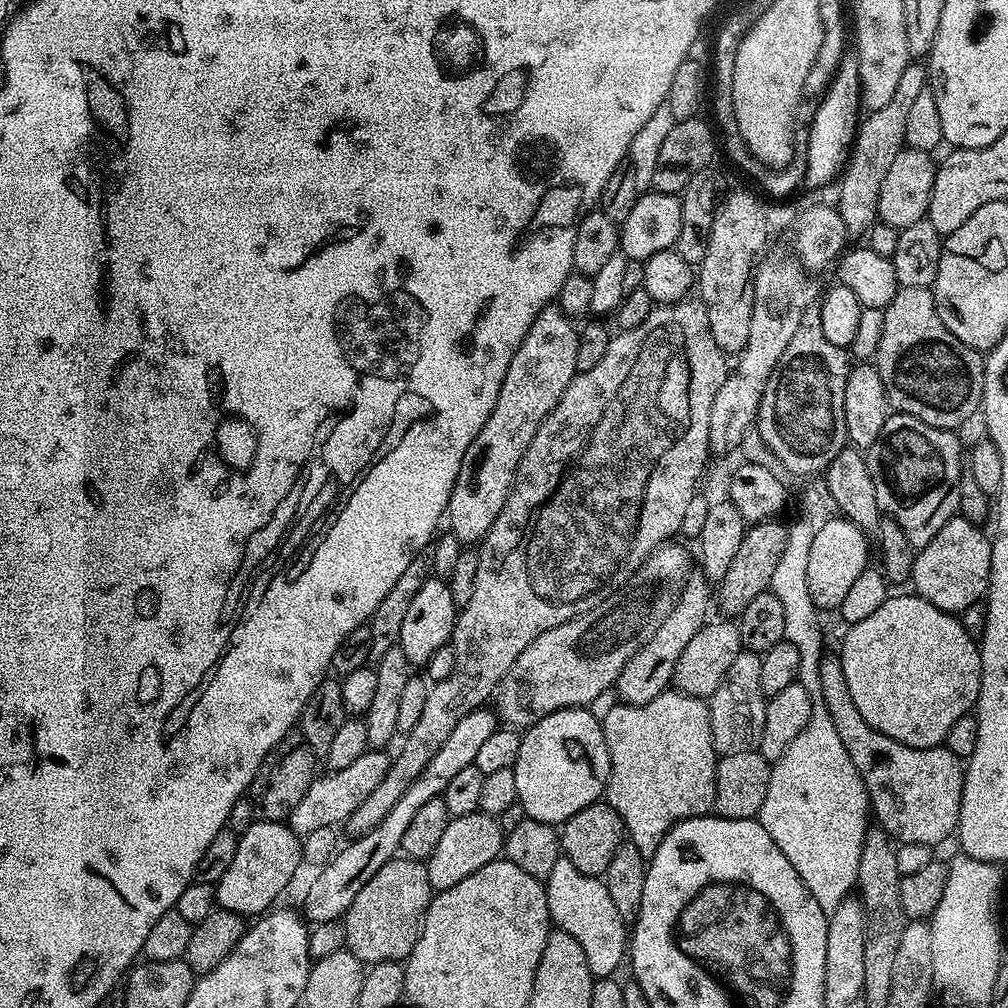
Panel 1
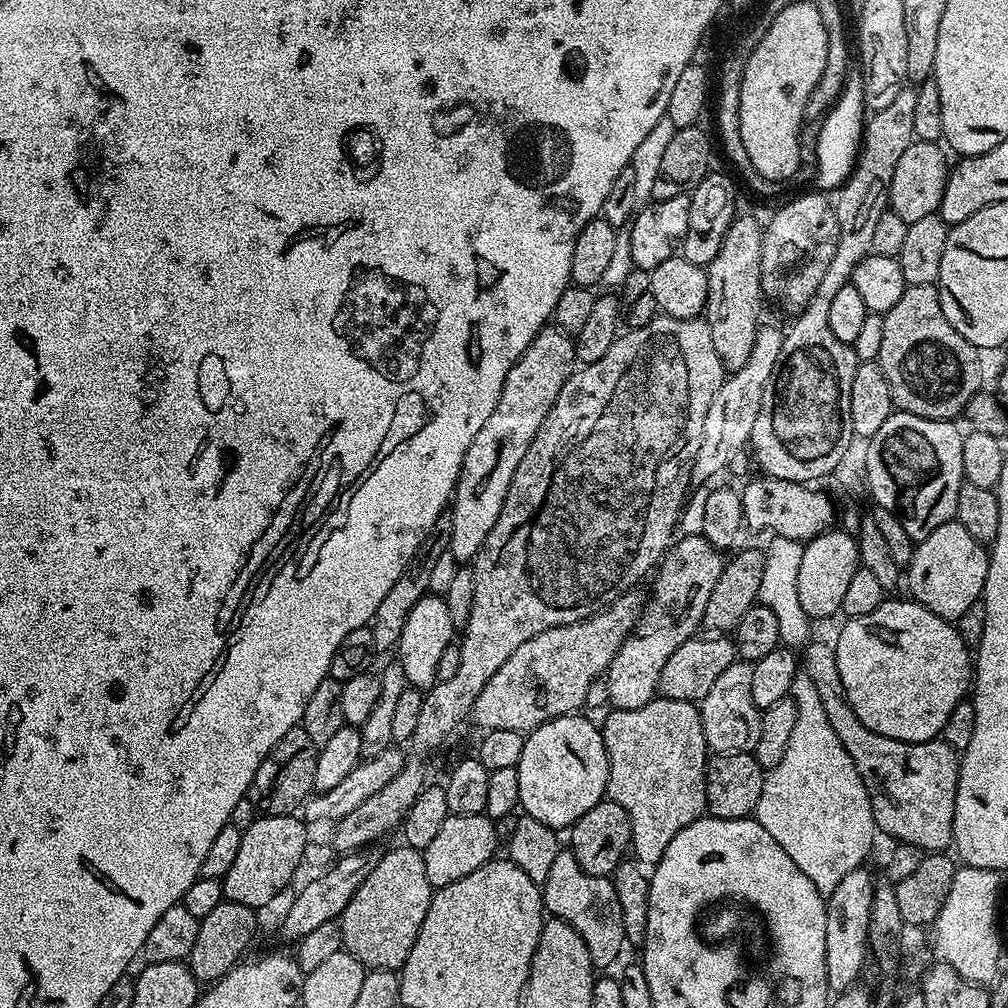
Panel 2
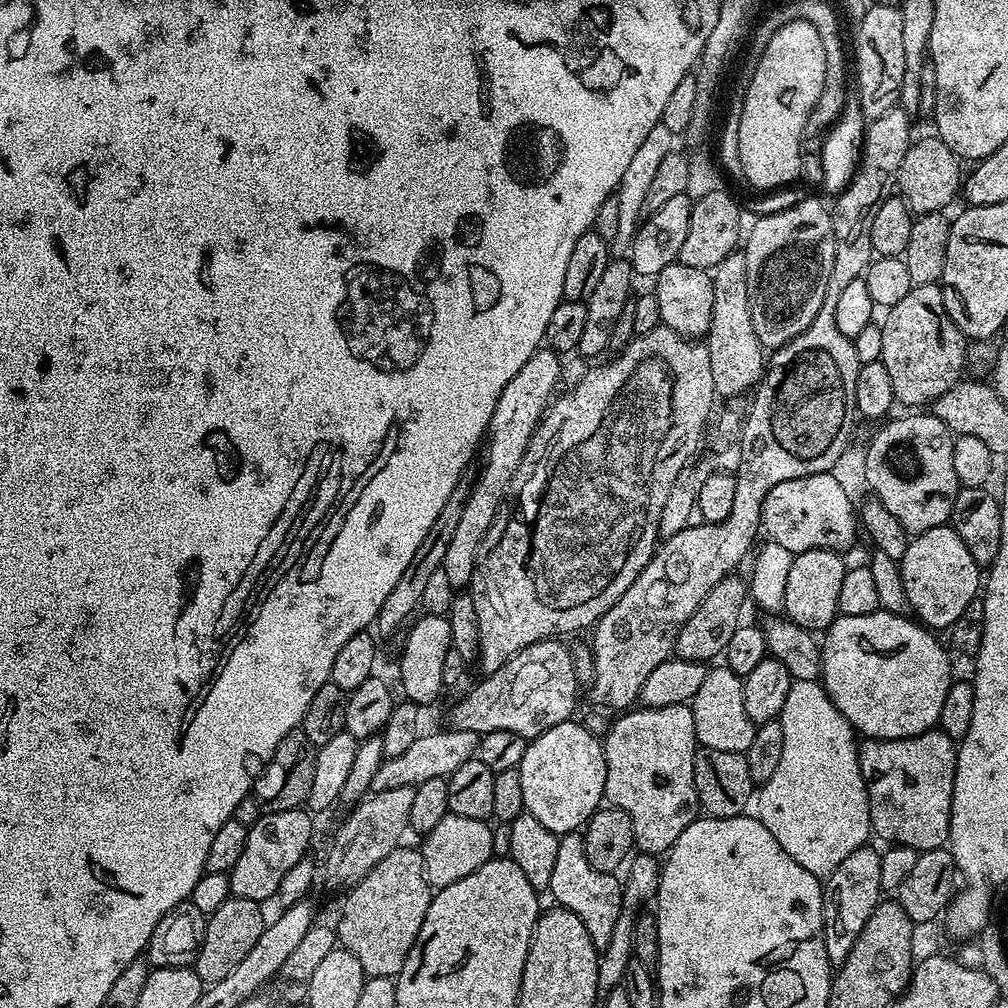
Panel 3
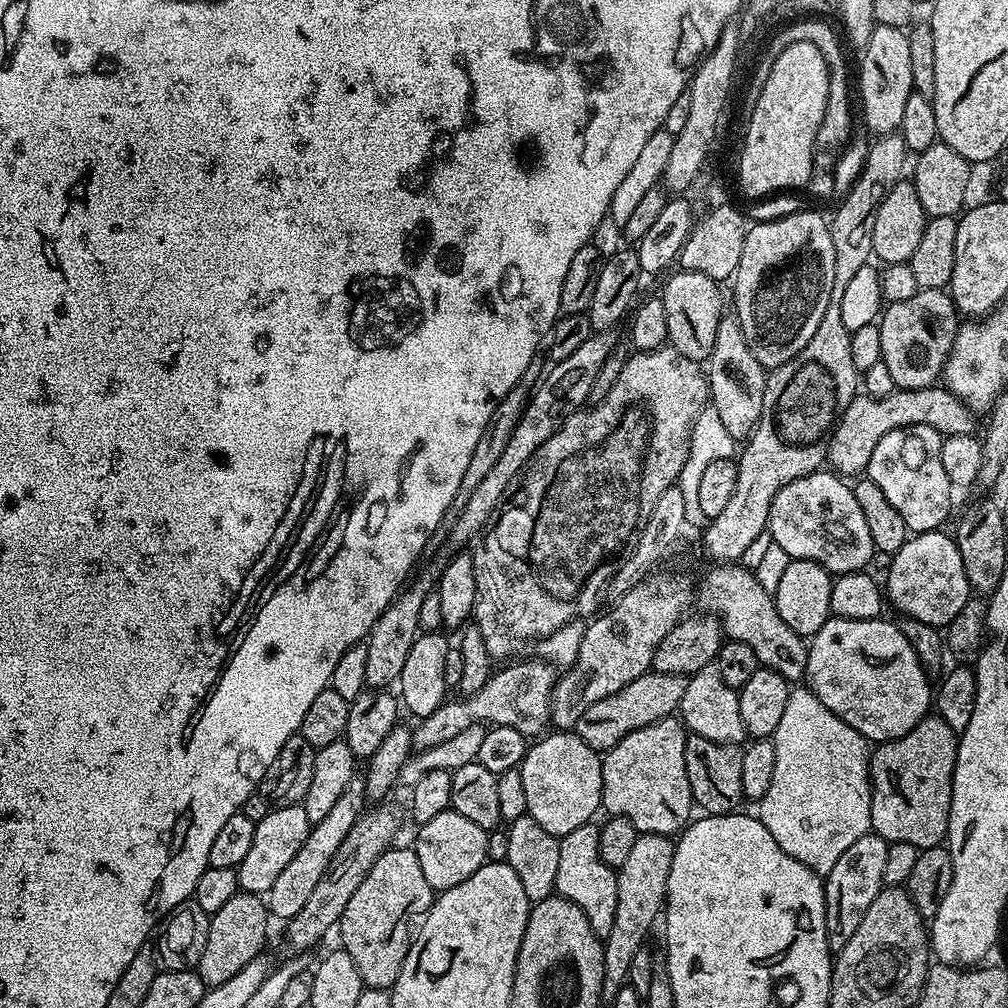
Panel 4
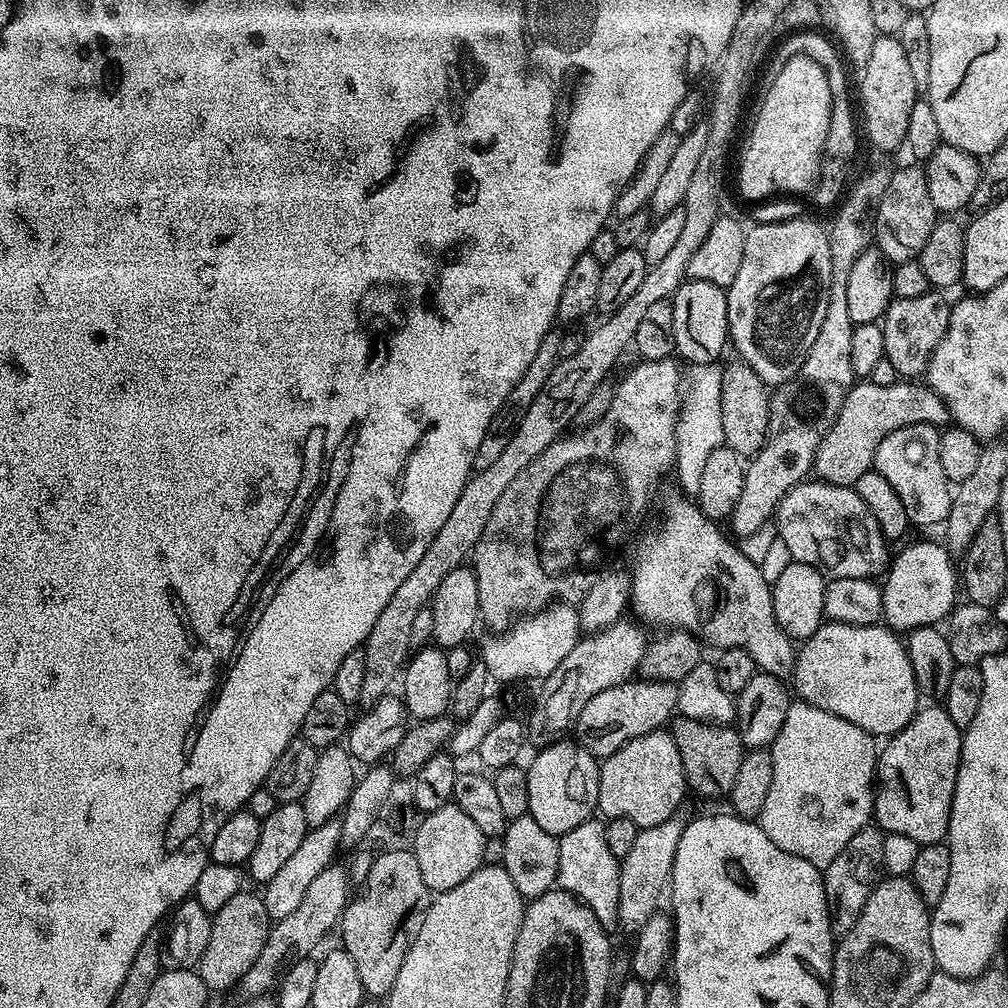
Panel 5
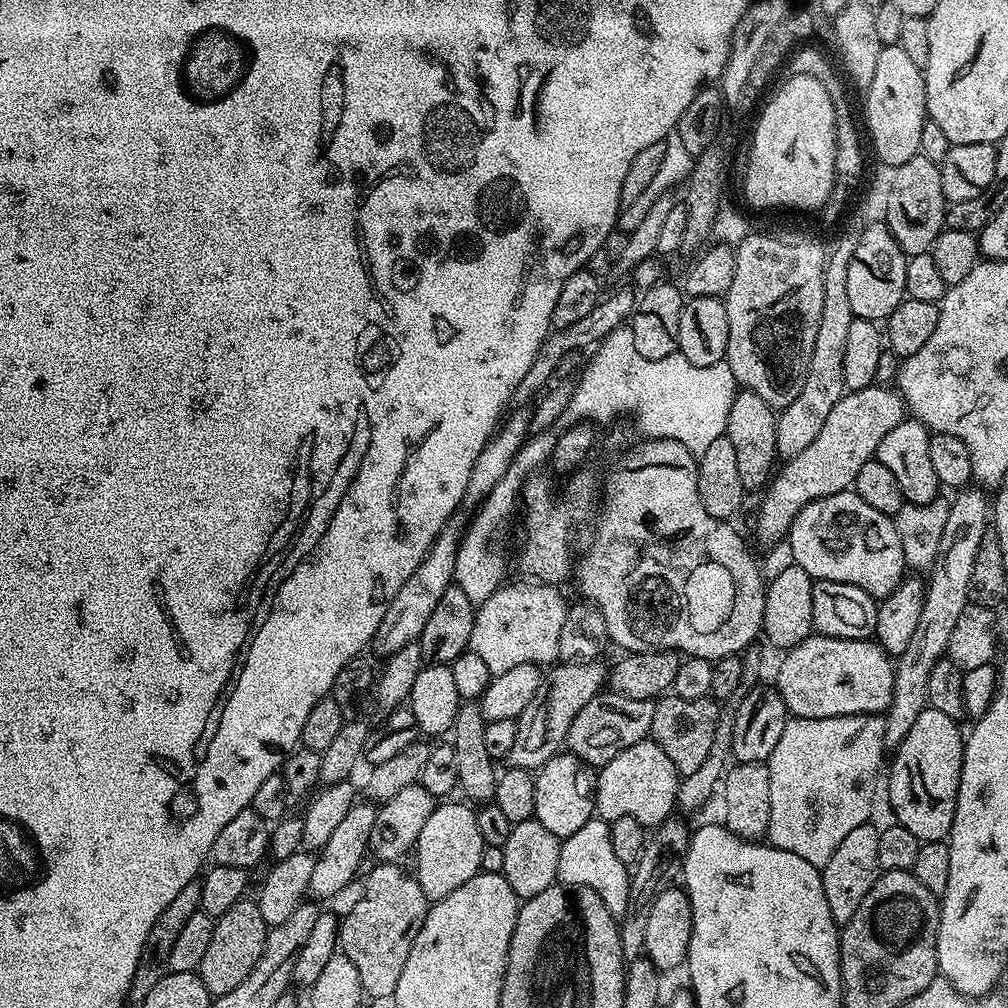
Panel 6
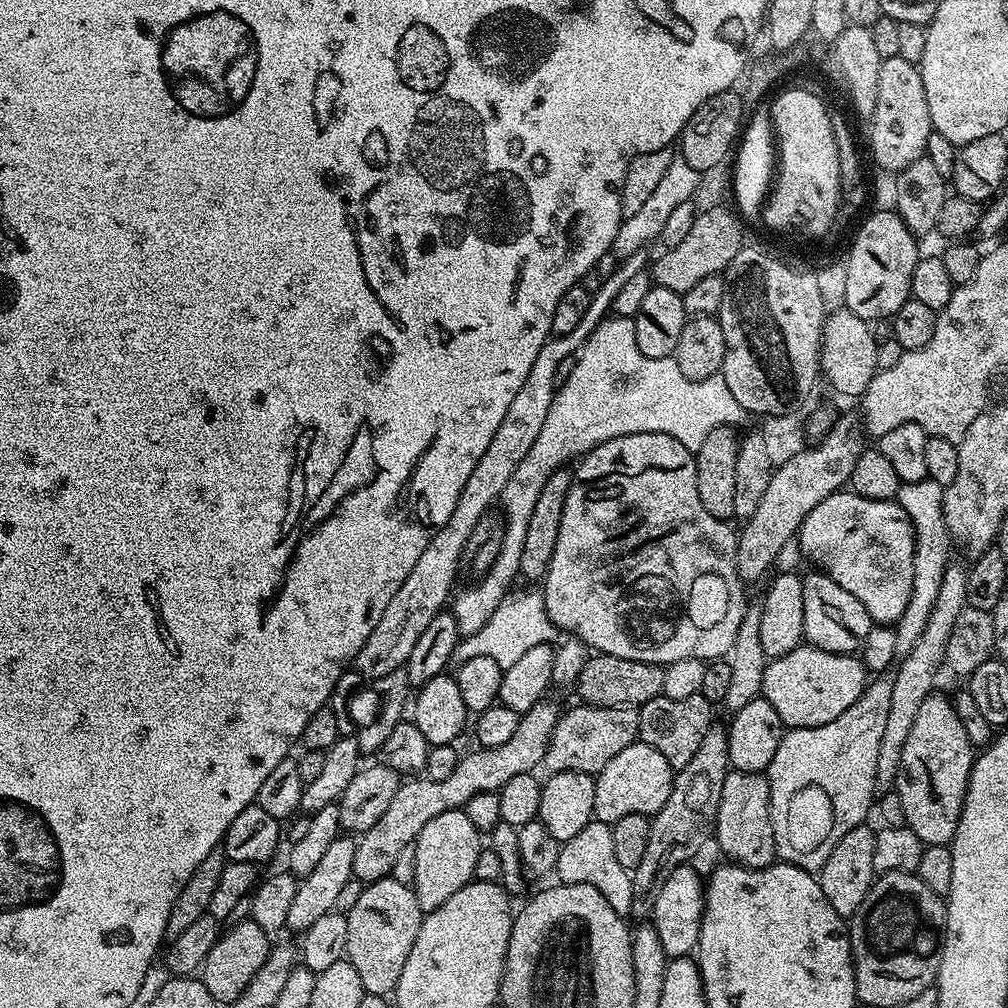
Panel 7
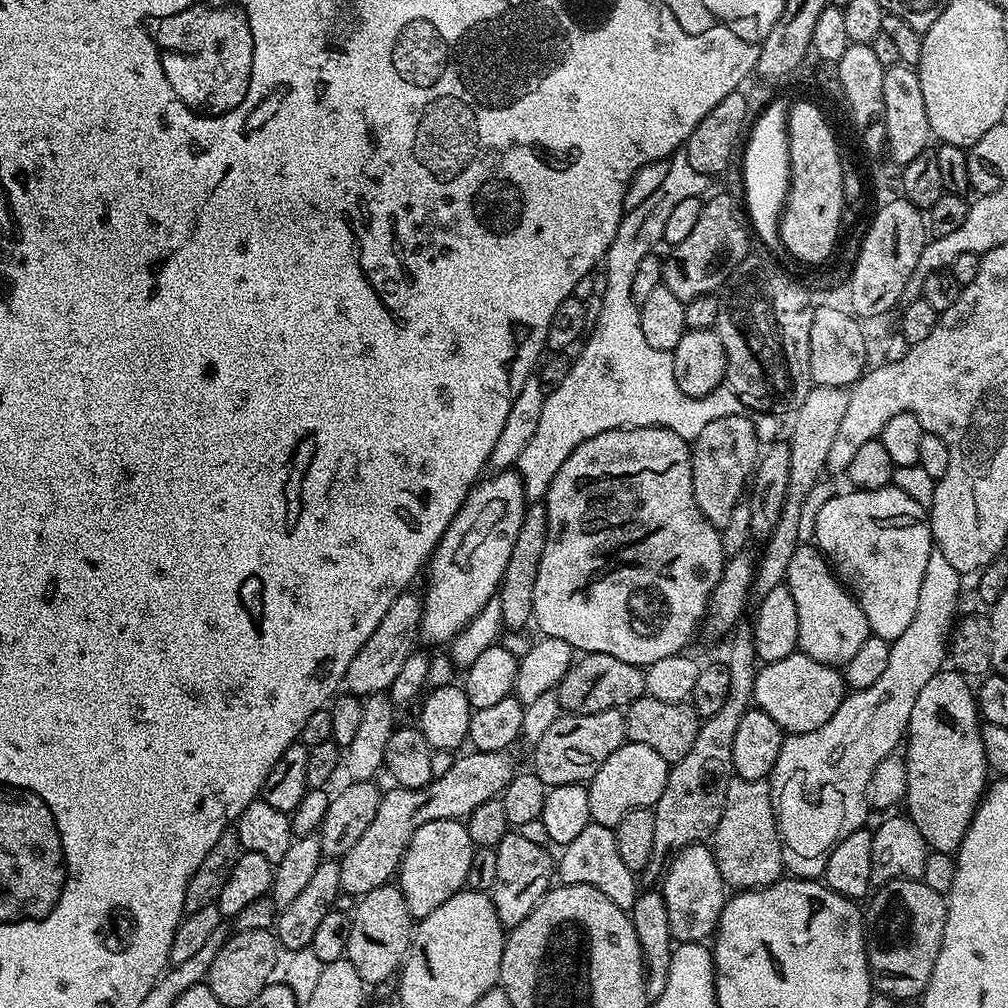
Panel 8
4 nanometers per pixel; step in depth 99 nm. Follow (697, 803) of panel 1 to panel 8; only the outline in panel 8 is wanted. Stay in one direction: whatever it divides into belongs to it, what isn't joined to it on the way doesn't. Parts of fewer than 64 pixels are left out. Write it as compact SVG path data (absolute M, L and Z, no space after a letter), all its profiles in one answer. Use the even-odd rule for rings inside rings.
M625 742L618 750L614 750L614 754L610 754L610 758L606 758L606 762L598 766L598 774L594 774L591 780L587 781L592 823L615 829L619 820L626 818L626 814L630 814L630 810L655 806L666 787L669 769L670 765L662 758L662 754L650 750L650 746Z

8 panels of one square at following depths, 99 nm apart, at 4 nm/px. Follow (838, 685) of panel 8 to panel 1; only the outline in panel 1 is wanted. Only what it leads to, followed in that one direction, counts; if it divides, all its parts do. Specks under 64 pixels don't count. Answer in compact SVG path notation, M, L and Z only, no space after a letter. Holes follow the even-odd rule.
M892 594L882 606L878 606L878 610L874 610L874 614L868 615L863 622L847 625L846 631L848 633L838 649L842 674L858 714L862 714L874 730L906 746L939 748L947 741L950 726L975 709L982 690L980 646L953 613L938 610L938 606L915 594Z

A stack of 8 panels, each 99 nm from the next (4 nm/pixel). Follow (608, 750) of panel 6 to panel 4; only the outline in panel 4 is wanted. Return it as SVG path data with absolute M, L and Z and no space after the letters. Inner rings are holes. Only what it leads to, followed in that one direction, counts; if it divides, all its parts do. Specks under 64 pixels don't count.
M653 670L643 672L638 678L634 678L634 682L630 682L630 686L594 702L594 706L590 706L584 711L582 718L578 718L574 731L582 738L582 742L586 742L586 746L603 754L609 748L613 748L619 740L626 738L626 734L659 720L669 719L679 709L687 685L686 676L658 673Z

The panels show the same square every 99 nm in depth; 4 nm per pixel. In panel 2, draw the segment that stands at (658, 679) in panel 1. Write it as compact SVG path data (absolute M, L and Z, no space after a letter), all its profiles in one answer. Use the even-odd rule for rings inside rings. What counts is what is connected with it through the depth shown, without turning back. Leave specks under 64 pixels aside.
M702 534L696 536L684 536L675 541L664 553L655 569L656 581L652 584L652 601L647 601L642 615L631 634L625 635L616 657L610 662L606 673L608 685L608 699L613 709L638 710L646 706L658 692L658 678L662 678L662 666L666 666L670 654L682 646L682 642L693 639L697 635L696 627L699 629L704 622L704 611L706 602L710 599L710 590L714 590L714 582L722 574L726 560L721 549L717 548Z

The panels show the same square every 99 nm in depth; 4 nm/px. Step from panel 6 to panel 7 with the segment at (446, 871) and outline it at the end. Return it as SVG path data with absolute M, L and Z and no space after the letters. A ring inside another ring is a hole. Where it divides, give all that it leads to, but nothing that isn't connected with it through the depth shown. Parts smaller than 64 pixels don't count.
M459 808L450 810L446 814L438 814L438 818L430 818L430 822L426 822L426 826L422 826L422 834L418 834L410 852L413 880L411 883L414 885L414 891L418 898L418 906L426 914L434 911L438 906L442 906L442 902L446 902L446 898L458 894L458 890L462 890L462 886L472 883L474 862L478 862L478 854L482 847L480 840L482 840L482 834L476 829L474 822L470 822L470 818L466 818L466 814Z

